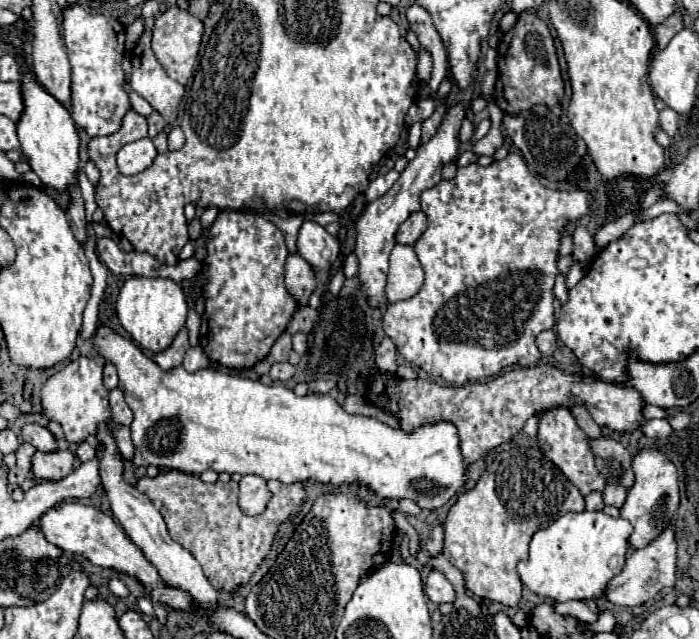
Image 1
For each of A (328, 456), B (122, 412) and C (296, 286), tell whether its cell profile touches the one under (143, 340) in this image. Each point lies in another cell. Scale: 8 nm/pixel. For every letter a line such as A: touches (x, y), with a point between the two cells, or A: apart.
A: touches (138, 346)
B: apart
C: apart

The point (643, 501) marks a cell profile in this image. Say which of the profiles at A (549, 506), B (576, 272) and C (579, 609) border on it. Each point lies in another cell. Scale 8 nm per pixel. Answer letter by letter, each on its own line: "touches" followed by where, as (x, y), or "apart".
A: apart
B: apart
C: apart

